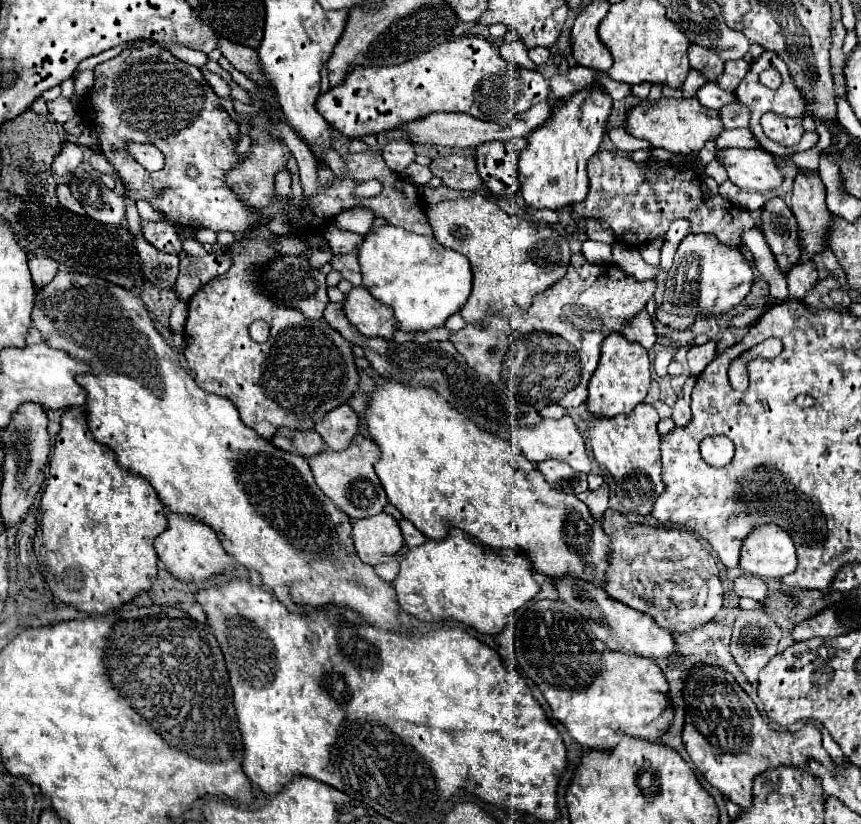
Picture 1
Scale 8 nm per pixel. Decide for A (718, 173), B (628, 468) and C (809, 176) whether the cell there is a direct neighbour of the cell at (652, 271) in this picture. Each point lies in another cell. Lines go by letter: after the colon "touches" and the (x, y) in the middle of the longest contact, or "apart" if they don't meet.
A: apart
B: apart
C: apart

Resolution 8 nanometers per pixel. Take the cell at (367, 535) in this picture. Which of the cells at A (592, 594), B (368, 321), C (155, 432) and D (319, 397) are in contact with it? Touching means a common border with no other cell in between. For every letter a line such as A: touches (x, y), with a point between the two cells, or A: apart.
A: apart
B: apart
C: touches (354, 547)
D: apart

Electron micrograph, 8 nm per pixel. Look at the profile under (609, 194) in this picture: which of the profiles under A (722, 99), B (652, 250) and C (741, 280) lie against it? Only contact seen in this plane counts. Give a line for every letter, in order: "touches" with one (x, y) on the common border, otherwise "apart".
A: apart
B: touches (650, 239)
C: touches (716, 238)

